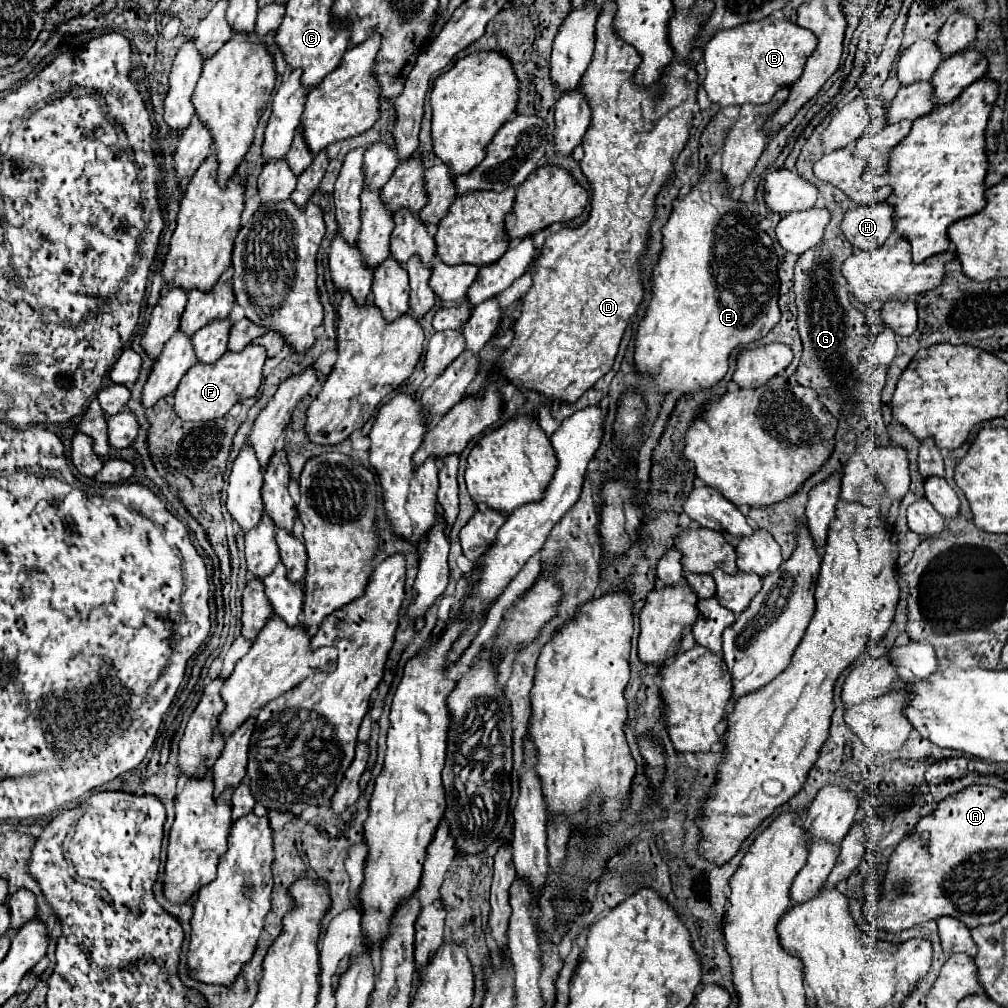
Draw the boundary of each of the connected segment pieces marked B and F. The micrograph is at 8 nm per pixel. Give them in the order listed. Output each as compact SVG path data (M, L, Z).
M774 15L718 31L704 47L706 77L702 87L712 103L728 105L764 105L782 87L790 87L804 71L806 59L816 49L816 37L800 25Z
M266 333L252 343L254 345L244 347L240 353L226 351L226 355L222 355L222 359L218 363L212 363L210 367L202 367L202 363L196 363L186 373L186 377L182 377L174 393L174 411L182 421L210 421L224 417L234 403L240 403L258 393L262 385L262 367L266 361L266 351L268 357L274 357L282 351L284 343L278 333Z

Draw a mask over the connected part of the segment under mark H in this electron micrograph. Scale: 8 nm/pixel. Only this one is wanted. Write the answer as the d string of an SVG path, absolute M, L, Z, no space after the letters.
M880 203L874 207L856 207L846 213L840 229L852 247L860 251L876 251L894 231L892 205Z

